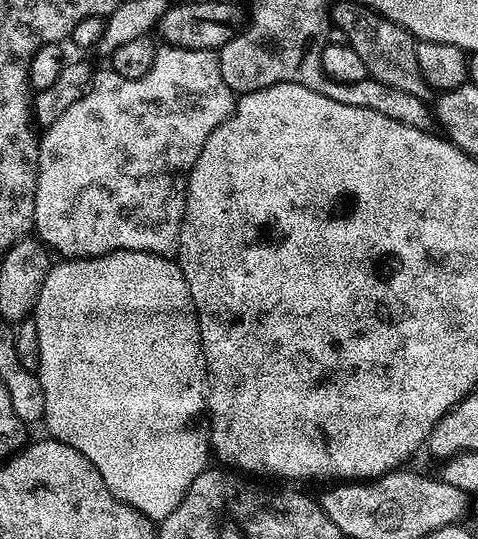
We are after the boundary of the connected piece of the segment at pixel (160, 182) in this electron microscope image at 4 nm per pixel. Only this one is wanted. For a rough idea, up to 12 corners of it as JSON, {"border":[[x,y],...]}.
{"border":[[211,49],[97,72],[39,138],[34,233],[64,259],[180,244],[234,112]]}

